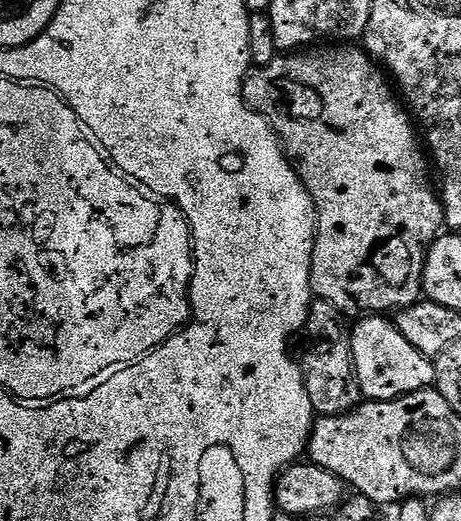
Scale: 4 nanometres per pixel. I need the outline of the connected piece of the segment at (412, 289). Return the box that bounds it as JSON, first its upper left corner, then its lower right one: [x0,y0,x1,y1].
[244,45,445,316]

